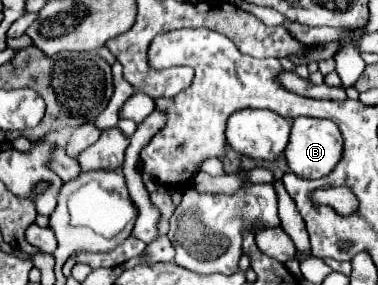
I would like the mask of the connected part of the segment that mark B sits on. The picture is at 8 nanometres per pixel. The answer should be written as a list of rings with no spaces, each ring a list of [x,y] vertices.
[[[296,117],[292,119],[292,131],[288,145],[284,149],[284,159],[290,171],[302,179],[320,179],[328,175],[342,155],[342,135],[332,121],[312,119],[312,117]]]

